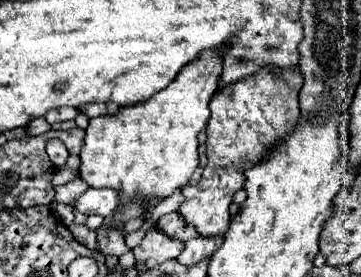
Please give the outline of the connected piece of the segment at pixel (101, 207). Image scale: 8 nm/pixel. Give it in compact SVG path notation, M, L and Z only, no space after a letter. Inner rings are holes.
M88 188L84 194L80 194L74 200L74 210L80 214L86 214L86 216L100 214L106 218L114 212L116 204L118 204L118 196L110 188L104 188L104 190Z

